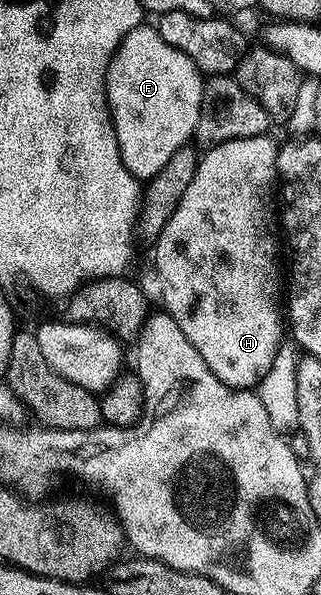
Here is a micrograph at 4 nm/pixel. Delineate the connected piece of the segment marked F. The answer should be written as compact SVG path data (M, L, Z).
M139 25L130 34L126 34L109 62L105 95L119 140L121 159L136 178L148 180L155 177L159 168L163 168L163 164L167 164L167 160L171 160L171 156L194 137L204 91L203 75L196 64L183 52L179 52L179 48L171 48L171 44L167 44L167 40L163 40L163 36L159 36L152 25Z

